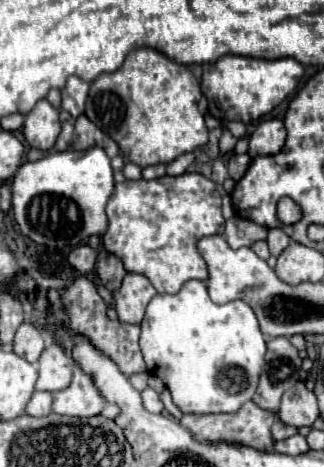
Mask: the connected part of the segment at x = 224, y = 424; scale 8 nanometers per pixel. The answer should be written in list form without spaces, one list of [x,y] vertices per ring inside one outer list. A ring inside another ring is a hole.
[[[247,401],[239,411],[235,413],[221,413],[221,415],[183,415],[181,417],[181,425],[189,427],[189,431],[193,431],[193,435],[197,435],[197,439],[225,439],[231,443],[245,443],[249,447],[255,449],[267,449],[273,445],[273,437],[269,435],[269,427],[273,425],[273,421],[277,419],[277,415],[269,415],[269,411],[261,411],[261,407],[257,407],[253,401]]]

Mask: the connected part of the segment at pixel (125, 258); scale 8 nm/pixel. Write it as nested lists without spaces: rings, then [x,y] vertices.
[[[199,173],[117,183],[107,203],[109,225],[103,233],[103,247],[117,255],[129,273],[145,275],[159,293],[177,293],[189,279],[205,281],[207,265],[195,243],[205,235],[223,233],[223,193],[219,183]]]

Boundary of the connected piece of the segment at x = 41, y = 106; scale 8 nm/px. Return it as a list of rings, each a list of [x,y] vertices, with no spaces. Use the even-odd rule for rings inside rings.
[[[47,99],[39,101],[33,111],[25,117],[23,125],[23,135],[25,141],[33,149],[41,151],[51,151],[57,137],[61,133],[61,123],[59,123],[59,111],[49,105]]]

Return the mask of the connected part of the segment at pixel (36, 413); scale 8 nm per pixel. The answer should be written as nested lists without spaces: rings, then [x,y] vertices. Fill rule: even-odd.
[[[35,391],[31,401],[25,407],[25,413],[33,415],[33,417],[45,417],[45,415],[51,413],[51,403],[53,403],[53,395],[51,393]]]

